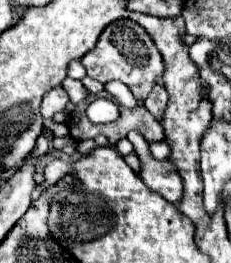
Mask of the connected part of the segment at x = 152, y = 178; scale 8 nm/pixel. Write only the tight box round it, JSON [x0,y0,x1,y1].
[129,132,183,204]

